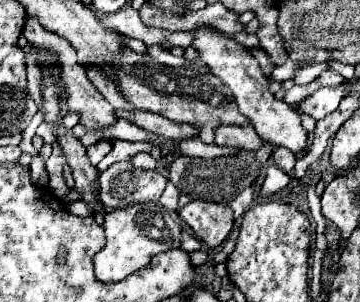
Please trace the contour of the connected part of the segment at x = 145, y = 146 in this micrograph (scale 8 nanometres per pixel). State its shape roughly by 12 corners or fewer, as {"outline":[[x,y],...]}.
{"outline":[[115,141],[111,153],[97,165],[99,171],[133,153],[151,153],[151,143]]}

